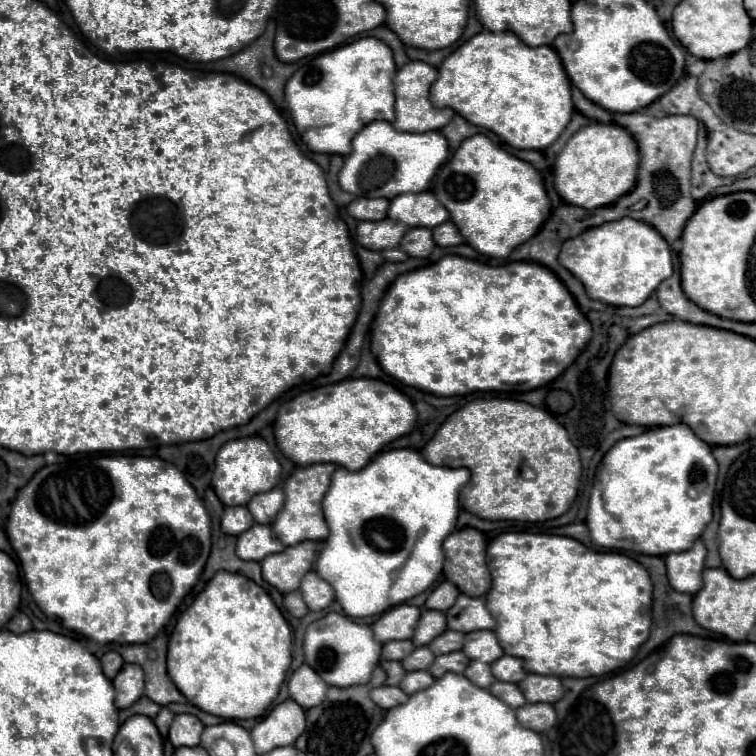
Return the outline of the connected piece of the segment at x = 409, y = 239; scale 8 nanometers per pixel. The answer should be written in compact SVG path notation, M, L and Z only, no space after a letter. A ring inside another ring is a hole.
M412 227L406 231L400 249L404 253L408 253L410 257L420 257L426 259L432 249L434 249L434 239L432 239L432 231L426 227Z

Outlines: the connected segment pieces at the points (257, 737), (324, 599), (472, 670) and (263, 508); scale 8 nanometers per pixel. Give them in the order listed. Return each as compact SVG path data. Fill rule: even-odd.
M288 699L276 705L252 731L252 741L256 745L256 753L264 755L276 747L294 745L294 741L304 733L306 719L304 709Z
M314 571L304 575L300 591L302 591L302 597L310 611L322 611L334 601L332 587L324 579L320 579L320 575Z
M470 661L470 665L464 671L464 677L476 683L478 687L490 687L494 683L494 675L488 663L484 661Z
M274 487L272 491L264 491L264 495L254 495L248 503L248 511L252 511L256 523L272 525L282 505L284 505L284 491L280 487Z

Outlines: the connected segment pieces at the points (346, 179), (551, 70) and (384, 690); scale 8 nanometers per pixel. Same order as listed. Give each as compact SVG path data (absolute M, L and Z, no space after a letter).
M372 121L352 141L352 153L346 157L338 175L344 191L358 197L394 199L406 191L426 191L438 167L448 159L448 141L440 131L402 133L388 121Z
M482 31L470 41L462 43L452 55L444 59L438 69L438 79L430 89L430 99L436 107L450 107L472 125L496 133L514 149L542 151L552 145L572 119L572 89L570 79L552 47L528 47L512 31L490 33Z
M382 685L382 687L372 689L370 697L382 709L392 709L392 707L404 705L408 701L408 695L404 691L400 691L400 687L390 687L390 685Z

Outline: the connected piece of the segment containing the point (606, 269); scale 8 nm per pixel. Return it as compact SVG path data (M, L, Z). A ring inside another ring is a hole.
M624 217L568 239L558 257L586 289L588 297L614 307L640 307L672 275L672 255L664 237L648 223Z

